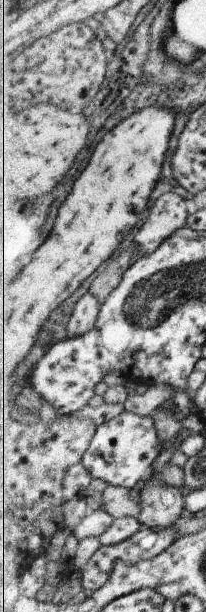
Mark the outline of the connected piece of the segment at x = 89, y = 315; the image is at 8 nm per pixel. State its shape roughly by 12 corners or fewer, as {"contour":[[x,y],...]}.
{"contour":[[83,295],[73,309],[66,339],[90,333],[101,303]]}

